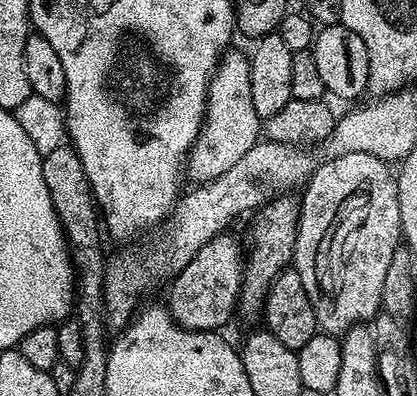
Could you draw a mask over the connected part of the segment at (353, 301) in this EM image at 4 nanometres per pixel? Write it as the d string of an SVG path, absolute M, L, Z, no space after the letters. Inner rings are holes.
M350 153L342 157L328 159L309 178L302 189L300 196L300 223L296 226L296 253L294 256L294 270L298 277L302 277L302 285L305 286L310 303L314 306L317 326L325 333L341 336L354 326L369 322L379 314L383 303L381 301L383 282L386 281L387 270L390 267L391 258L400 246L401 236L401 214L398 210L397 181L393 168L385 163L383 159L376 158L372 154Z

